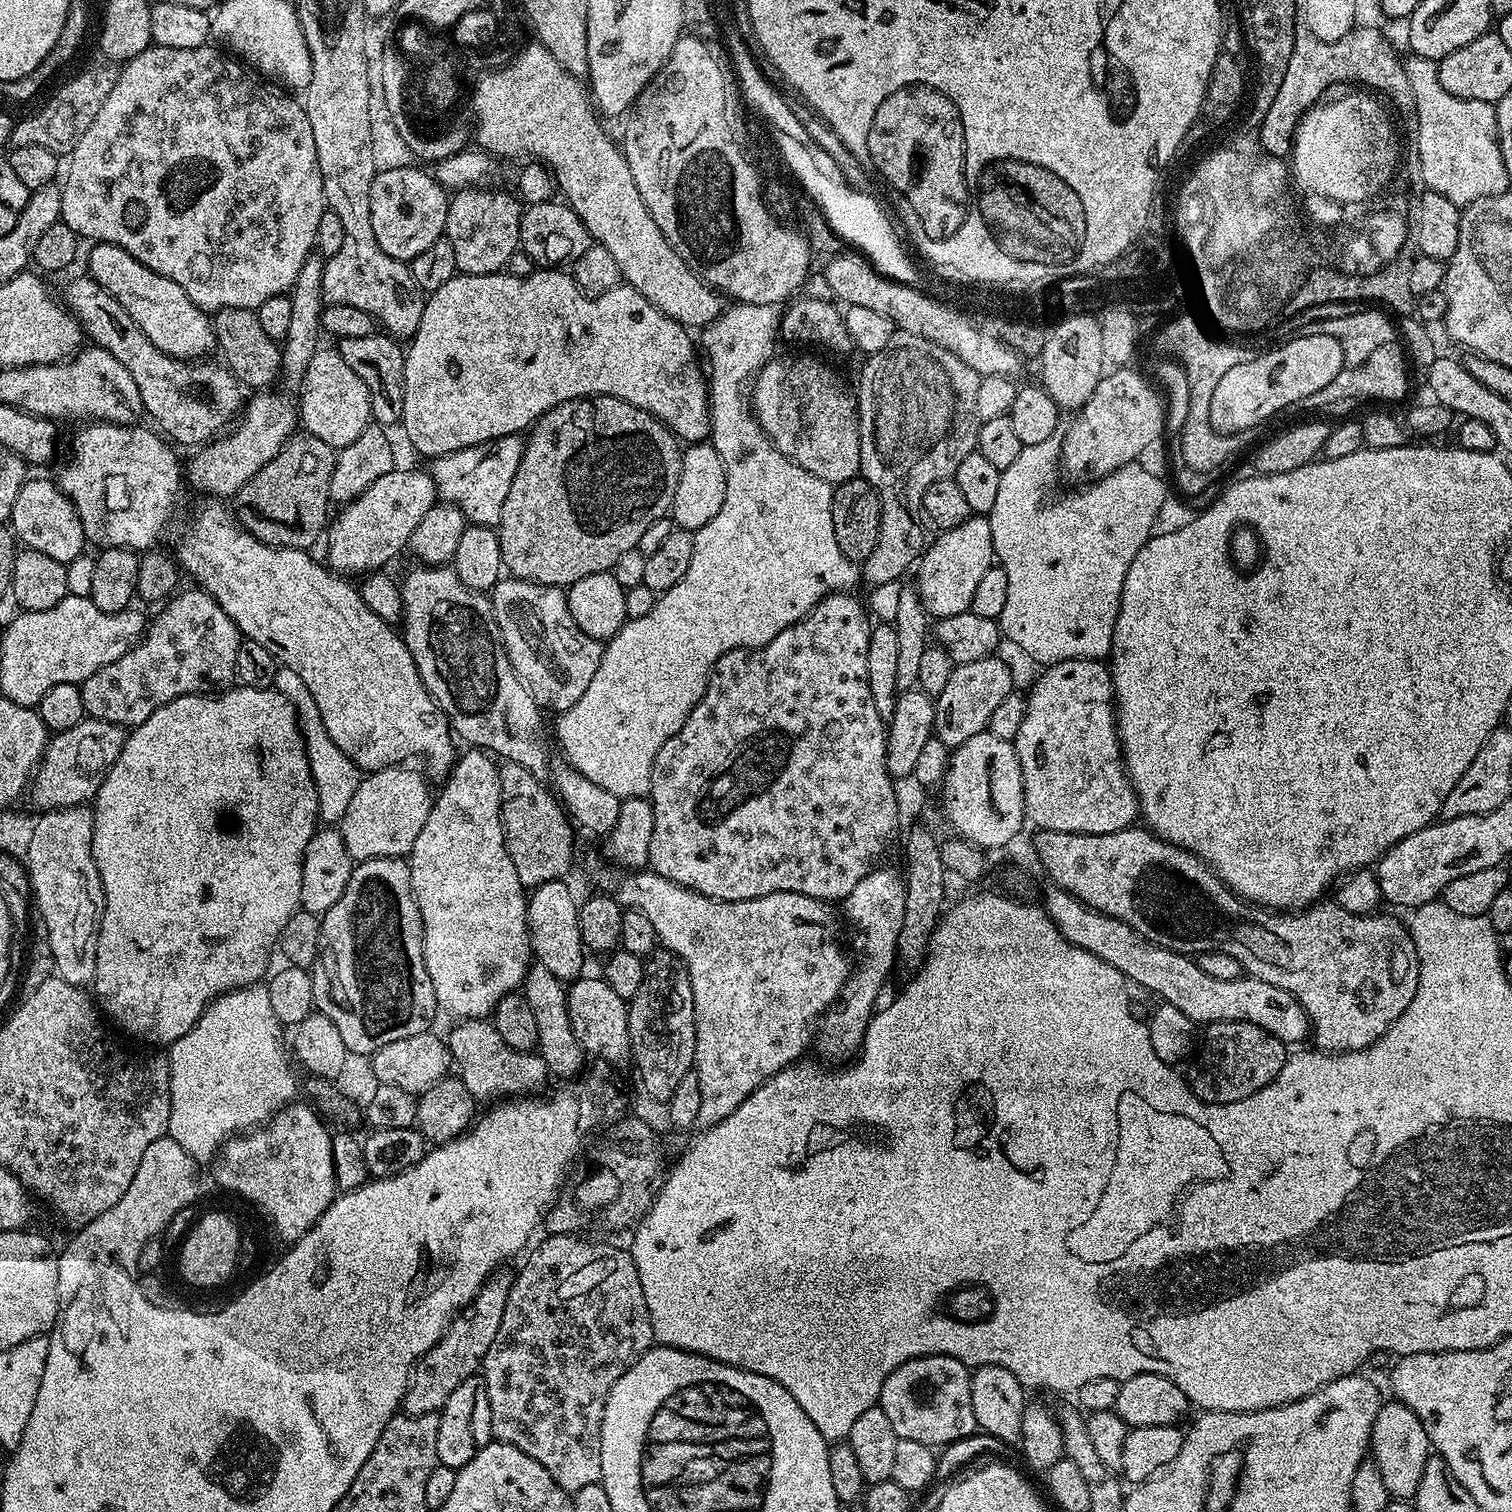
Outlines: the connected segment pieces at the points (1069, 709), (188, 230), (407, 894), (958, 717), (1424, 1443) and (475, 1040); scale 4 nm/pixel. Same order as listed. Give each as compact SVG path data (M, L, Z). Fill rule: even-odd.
M1067 660L1047 665L1044 672L1036 680L1032 689L1027 689L1026 714L1022 718L1022 726L1018 726L1018 734L1014 747L1018 754L1018 762L1022 766L1022 786L1024 787L1024 814L1029 825L1037 824L1037 829L1045 832L1077 832L1078 834L1114 834L1123 828L1131 828L1138 820L1136 792L1124 771L1124 757L1120 751L1120 735L1116 733L1116 705L1112 694L1112 673L1107 663L1098 660Z
M149 46L133 60L127 61L119 69L114 90L106 94L102 110L98 110L94 122L90 122L90 130L86 130L82 138L78 138L75 148L72 149L72 161L69 164L67 161L66 164L68 177L62 180L60 190L60 220L70 226L70 230L74 230L77 237L85 241L88 239L88 242L122 246L122 250L138 258L138 262L142 262L159 276L170 278L170 282L178 282L178 286L182 286L182 290L190 294L190 302L194 302L194 306L209 314L218 313L223 308L255 310L262 306L262 302L266 302L266 298L291 293L296 285L298 272L302 270L302 264L308 256L313 255L318 222L326 211L322 170L318 166L318 150L314 150L314 130L310 130L310 118L306 118L303 103L297 97L296 100L292 97L295 95L285 94L261 82L251 71L246 70L239 59L225 54L219 47L212 47L170 50Z
M383 856L361 860L353 867L342 898L320 916L318 954L310 971L315 1011L334 1022L353 1057L371 1057L390 1042L422 1034L433 1027L438 1005L430 974L426 974L424 923L412 893L407 859Z
M996 654L978 658L978 662L955 665L942 694L935 697L934 736L951 750L962 746L966 738L985 731L990 718L994 718L994 710L998 710L998 705L1006 702L1014 690L1012 672L1008 668L1011 668L1009 661L1000 660Z
M1392 1398L1389 1401L1389 1404L1388 1401L1381 1403L1378 1418L1374 1418L1370 1459L1378 1466L1382 1486L1386 1486L1389 1497L1396 1502L1408 1502L1415 1497L1418 1482L1422 1482L1422 1470L1426 1470L1430 1445L1418 1417L1399 1400Z
M491 1019L460 1020L446 1036L446 1043L455 1071L463 1080L466 1090L478 1102L500 1102L505 1098L524 1098L536 1094L547 1080L550 1073L539 1051L523 1052L514 1050L502 1039L502 1034L493 1026Z

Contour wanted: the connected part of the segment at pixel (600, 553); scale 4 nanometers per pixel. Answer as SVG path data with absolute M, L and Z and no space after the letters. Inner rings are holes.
M613 396L567 400L542 414L524 441L518 474L510 482L498 531L502 565L517 580L567 586L590 574L611 572L614 562L640 547L642 534L669 515L682 470L682 444L645 408Z

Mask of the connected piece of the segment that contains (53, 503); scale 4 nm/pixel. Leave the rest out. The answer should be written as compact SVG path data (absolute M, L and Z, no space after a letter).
M25 479L22 490L18 490L18 499L14 502L10 528L24 548L38 550L54 558L54 562L62 562L65 566L81 556L86 548L82 518L78 518L74 502L55 479Z

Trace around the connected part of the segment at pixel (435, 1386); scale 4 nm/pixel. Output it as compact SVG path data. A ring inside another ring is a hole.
M497 1270L489 1276L476 1297L461 1307L458 1315L452 1320L452 1325L444 1331L444 1337L416 1361L412 1376L408 1379L402 1405L407 1415L439 1413L440 1409L446 1406L446 1398L454 1394L454 1389L462 1386L466 1378L481 1371L486 1350L490 1350L490 1342L494 1342L494 1334L498 1334L498 1325L502 1323L508 1291L512 1289L513 1273L504 1271L508 1270Z

